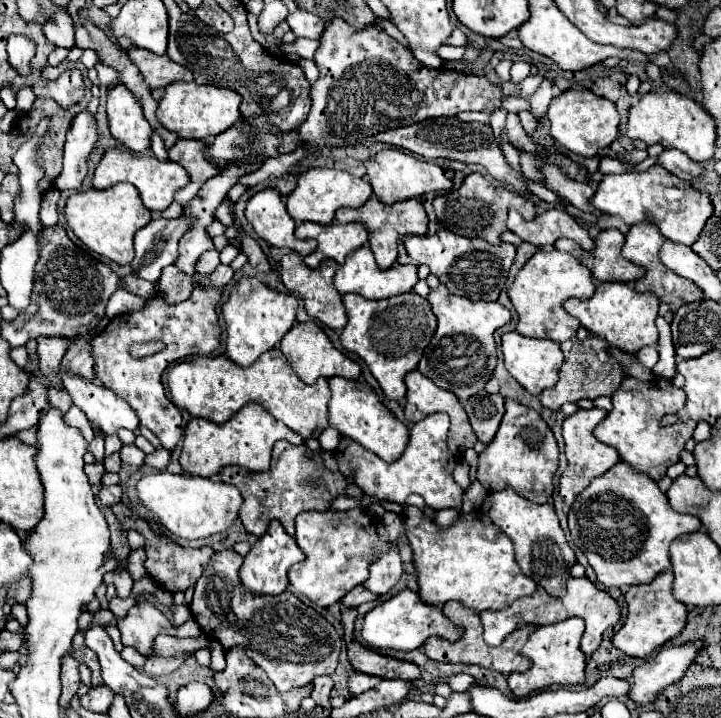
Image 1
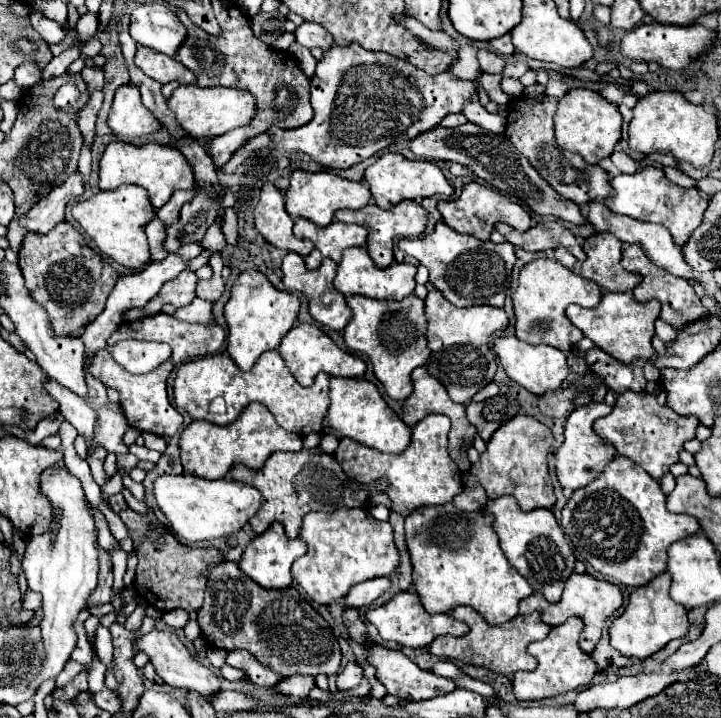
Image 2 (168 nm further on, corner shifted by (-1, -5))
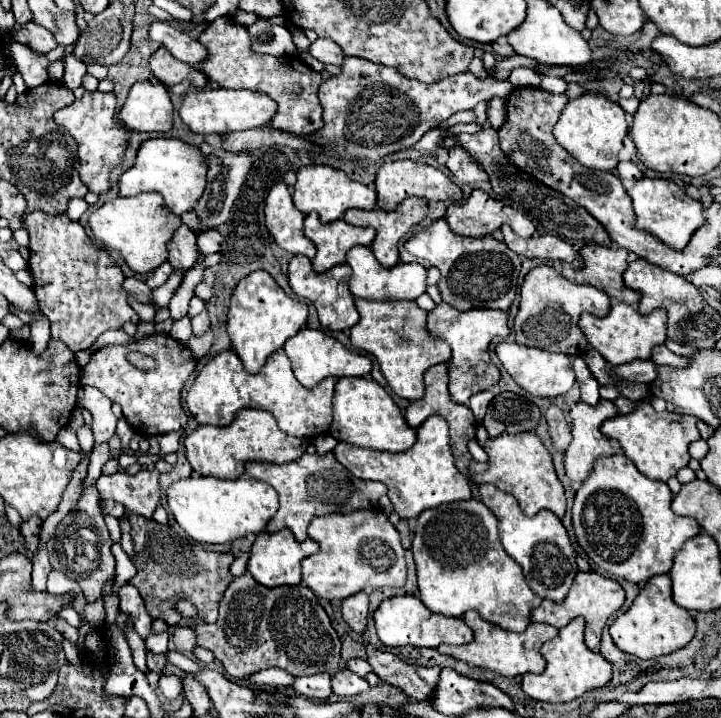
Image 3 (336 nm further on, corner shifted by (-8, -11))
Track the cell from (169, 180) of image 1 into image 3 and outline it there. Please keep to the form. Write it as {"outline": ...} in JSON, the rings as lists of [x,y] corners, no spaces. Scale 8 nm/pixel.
{"outline":[[[147,139],[141,143],[135,163],[119,177],[119,195],[129,197],[143,191],[157,191],[165,199],[165,207],[175,215],[191,211],[201,193],[205,191],[205,173],[203,155],[197,147],[187,145],[179,139]]]}

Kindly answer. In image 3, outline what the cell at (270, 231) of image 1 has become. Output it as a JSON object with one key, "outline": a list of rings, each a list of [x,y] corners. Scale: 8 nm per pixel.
{"outline":[[[275,183],[265,199],[267,229],[281,249],[313,259],[317,251],[315,245],[303,235],[303,219],[305,215],[295,209],[287,185]]]}

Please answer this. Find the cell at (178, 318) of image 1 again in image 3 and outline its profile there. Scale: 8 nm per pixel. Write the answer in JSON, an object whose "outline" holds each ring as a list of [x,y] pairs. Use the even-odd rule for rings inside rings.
{"outline":[[[153,333],[139,341],[131,341],[129,345],[107,345],[91,355],[89,363],[81,369],[81,385],[97,387],[105,397],[119,403],[123,407],[123,417],[131,425],[131,429],[141,437],[157,437],[171,431],[183,431],[187,427],[187,415],[181,407],[181,389],[187,377],[197,367],[197,357],[193,351],[173,339],[167,333]],[[129,351],[139,351],[151,355],[157,361],[153,371],[141,371],[131,367],[125,359]]]}

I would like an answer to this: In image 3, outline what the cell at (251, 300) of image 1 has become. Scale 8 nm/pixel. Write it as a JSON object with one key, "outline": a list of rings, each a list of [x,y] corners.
{"outline":[[[253,271],[239,281],[231,295],[227,311],[227,333],[233,343],[233,351],[243,361],[249,373],[257,373],[269,355],[279,351],[289,337],[299,333],[307,323],[307,305],[291,299],[267,271]]]}

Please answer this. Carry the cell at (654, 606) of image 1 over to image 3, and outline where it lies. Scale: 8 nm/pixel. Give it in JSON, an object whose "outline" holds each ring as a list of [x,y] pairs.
{"outline":[[[655,575],[643,585],[631,609],[613,621],[613,625],[609,627],[609,633],[621,651],[633,653],[635,657],[641,657],[641,659],[655,659],[685,647],[695,635],[695,621],[689,611],[673,603],[671,577]]]}

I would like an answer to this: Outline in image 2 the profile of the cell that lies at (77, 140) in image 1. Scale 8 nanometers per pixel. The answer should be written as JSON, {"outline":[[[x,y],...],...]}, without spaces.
{"outline":[[[74,173],[66,183],[60,187],[54,187],[44,199],[40,199],[22,219],[20,225],[24,225],[28,231],[34,233],[46,233],[50,231],[56,223],[64,221],[64,209],[70,201],[82,197],[84,193],[84,183],[82,175]]]}

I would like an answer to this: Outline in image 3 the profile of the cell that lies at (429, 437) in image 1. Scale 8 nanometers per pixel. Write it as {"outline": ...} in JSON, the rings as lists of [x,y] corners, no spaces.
{"outline":[[[429,417],[417,429],[417,443],[405,453],[385,453],[373,449],[361,449],[339,441],[333,449],[335,459],[345,465],[359,479],[381,481],[389,489],[389,499],[401,519],[417,517],[421,511],[439,507],[441,503],[467,501],[471,499],[471,487],[467,479],[459,473],[453,463],[451,445],[449,445],[449,425],[441,417]]]}

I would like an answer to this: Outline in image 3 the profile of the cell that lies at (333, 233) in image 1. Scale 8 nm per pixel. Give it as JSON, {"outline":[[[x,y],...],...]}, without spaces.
{"outline":[[[317,213],[305,217],[305,237],[311,239],[317,247],[317,255],[311,261],[313,271],[325,273],[333,265],[345,263],[345,255],[355,245],[371,245],[375,239],[375,229],[371,227],[349,227],[343,219],[323,225]]]}

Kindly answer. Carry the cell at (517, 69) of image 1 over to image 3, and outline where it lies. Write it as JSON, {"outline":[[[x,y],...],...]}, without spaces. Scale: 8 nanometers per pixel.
{"outline":[[[543,75],[539,87],[541,87],[543,91],[549,91],[549,93],[565,93],[567,83],[565,83],[561,77],[549,77],[549,75]]]}

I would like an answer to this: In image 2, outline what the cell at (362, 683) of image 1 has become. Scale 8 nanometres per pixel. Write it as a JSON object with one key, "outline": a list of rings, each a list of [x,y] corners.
{"outline":[[[348,663],[338,675],[336,675],[336,687],[340,691],[348,691],[356,687],[362,681],[362,669],[358,663]]]}

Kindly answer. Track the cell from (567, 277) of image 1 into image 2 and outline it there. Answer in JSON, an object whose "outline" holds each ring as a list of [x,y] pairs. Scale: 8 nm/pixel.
{"outline":[[[536,259],[522,267],[518,287],[512,293],[514,313],[516,313],[516,337],[530,345],[552,345],[564,353],[572,351],[574,345],[584,337],[578,327],[574,327],[566,317],[566,307],[576,303],[580,307],[596,307],[602,299],[600,287],[594,281],[578,277],[556,259]]]}

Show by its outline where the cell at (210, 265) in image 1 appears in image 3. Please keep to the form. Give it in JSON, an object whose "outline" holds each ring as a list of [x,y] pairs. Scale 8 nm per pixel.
{"outline":[[[186,315],[180,320],[175,321],[169,335],[174,339],[177,339],[180,343],[187,345],[192,336],[191,319]]]}

